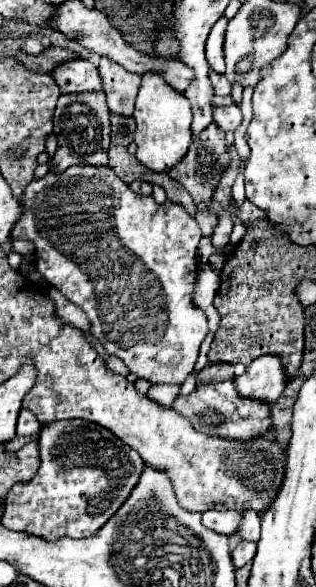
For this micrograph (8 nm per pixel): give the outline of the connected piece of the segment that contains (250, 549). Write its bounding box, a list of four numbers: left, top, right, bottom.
[232,541,256,567]

